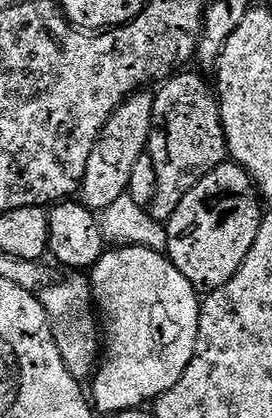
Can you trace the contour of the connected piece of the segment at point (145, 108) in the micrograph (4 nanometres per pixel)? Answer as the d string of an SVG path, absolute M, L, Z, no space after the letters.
M140 90L131 95L109 118L98 142L93 146L93 154L89 154L89 166L85 166L81 200L88 208L102 210L113 206L117 198L127 195L129 178L133 178L133 166L137 166L137 158L147 151L154 101L155 97L150 91Z

